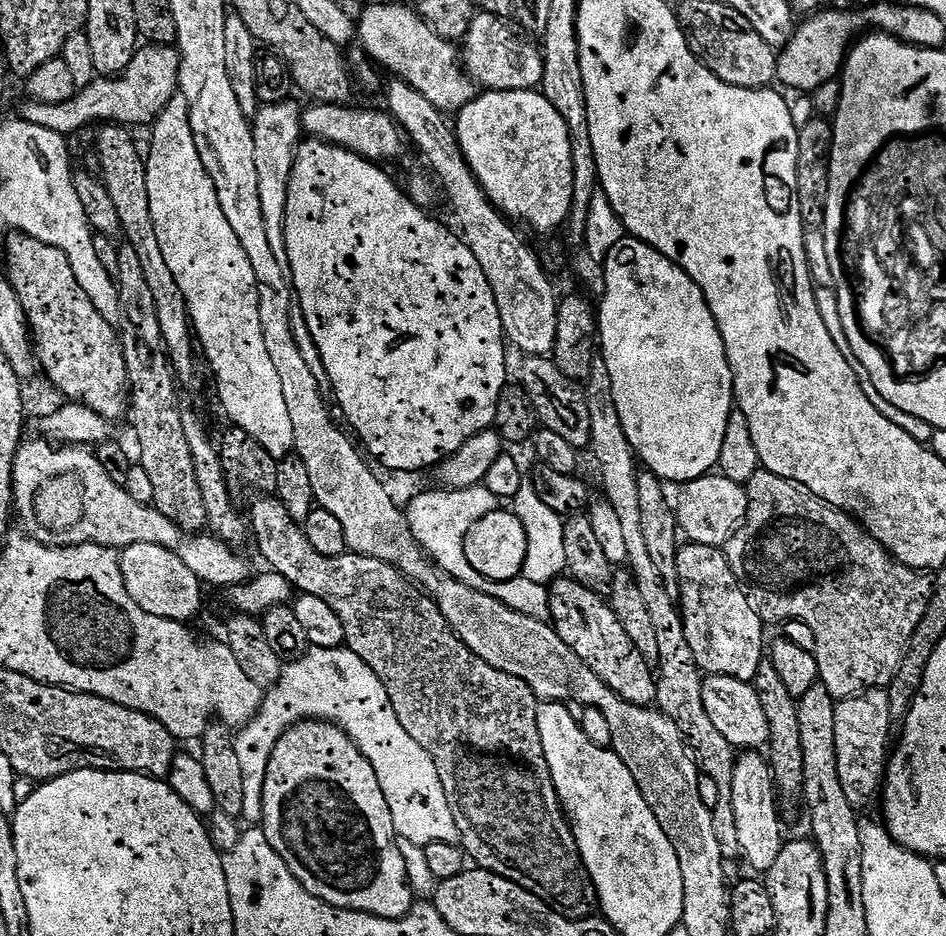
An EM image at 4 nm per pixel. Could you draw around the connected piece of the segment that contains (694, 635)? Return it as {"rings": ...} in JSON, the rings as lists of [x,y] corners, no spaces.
{"rings":[[[685,543],[678,554],[678,578],[680,579],[678,607],[680,616],[684,619],[686,642],[690,642],[690,650],[701,673],[729,676],[751,682],[758,674],[758,666],[766,658],[766,640],[764,644],[766,624],[750,606],[748,593],[738,582],[734,570],[730,570],[725,549]]]}

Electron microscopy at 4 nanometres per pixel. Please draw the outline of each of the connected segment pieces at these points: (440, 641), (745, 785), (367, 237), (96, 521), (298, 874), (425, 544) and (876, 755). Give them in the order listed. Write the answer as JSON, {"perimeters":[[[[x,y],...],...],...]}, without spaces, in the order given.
{"perimeters":[[[[264,494],[253,500],[256,501],[253,502],[252,509],[246,512],[246,520],[250,525],[251,539],[256,539],[256,548],[260,551],[261,558],[268,563],[266,565],[271,571],[284,575],[297,593],[322,598],[322,602],[326,602],[326,606],[330,606],[330,610],[334,610],[334,614],[338,614],[338,619],[342,621],[344,644],[351,652],[358,654],[358,658],[362,658],[362,662],[366,662],[366,666],[370,666],[370,670],[374,670],[374,674],[378,674],[382,686],[386,686],[386,694],[390,694],[390,706],[394,706],[394,714],[398,718],[398,722],[402,722],[402,730],[406,730],[406,734],[410,734],[410,738],[414,738],[414,742],[418,742],[418,746],[422,746],[422,750],[426,750],[430,754],[430,758],[438,770],[438,778],[442,782],[446,802],[450,806],[450,810],[454,814],[454,822],[458,826],[459,845],[464,849],[467,859],[474,862],[477,868],[490,870],[494,874],[522,886],[522,890],[530,890],[530,894],[542,898],[542,902],[546,902],[553,910],[566,918],[582,920],[585,916],[593,915],[594,909],[597,907],[596,891],[592,885],[592,880],[584,871],[584,863],[580,861],[580,851],[572,833],[572,826],[568,823],[568,817],[564,815],[564,809],[560,807],[560,799],[552,781],[550,766],[546,762],[546,754],[542,750],[542,734],[538,734],[538,701],[536,695],[530,690],[530,686],[526,686],[526,682],[522,682],[522,678],[514,678],[514,674],[494,670],[494,666],[490,666],[490,662],[482,662],[482,658],[478,658],[478,654],[474,654],[474,650],[467,648],[457,638],[450,622],[446,622],[442,610],[438,610],[436,601],[423,588],[413,584],[392,564],[382,562],[378,558],[358,556],[350,551],[345,552],[342,556],[326,558],[326,554],[318,554],[318,550],[314,550],[314,546],[310,546],[310,538],[306,538],[303,527],[296,523],[289,511],[286,510],[286,506],[282,506],[282,502],[277,500],[275,495]]],[[[744,750],[737,755],[732,775],[732,805],[734,806],[734,823],[738,826],[738,842],[742,860],[756,871],[753,873],[767,874],[784,848],[786,836],[780,833],[782,812],[778,807],[776,783],[772,781],[772,768],[759,751]]],[[[308,138],[301,143],[296,149],[290,174],[290,190],[286,198],[284,237],[288,255],[287,271],[290,273],[295,299],[306,318],[306,326],[310,326],[314,346],[318,346],[318,354],[322,354],[330,389],[348,419],[347,427],[358,440],[360,435],[359,443],[366,452],[368,447],[367,455],[377,465],[380,463],[392,472],[416,472],[431,464],[432,467],[439,465],[450,452],[458,450],[462,442],[474,438],[474,434],[489,431],[495,425],[498,398],[506,383],[504,375],[508,372],[504,365],[506,337],[502,318],[498,314],[498,302],[494,302],[494,290],[490,290],[490,282],[486,282],[486,274],[482,274],[482,266],[478,266],[478,258],[474,258],[470,246],[466,246],[451,227],[448,229],[434,217],[428,216],[432,214],[416,205],[407,191],[401,185],[399,188],[380,167],[379,163],[364,160],[358,153],[328,144],[324,140]]],[[[39,439],[21,443],[16,454],[12,498],[15,515],[24,527],[21,528],[23,535],[31,536],[47,548],[101,544],[123,550],[142,542],[166,546],[166,550],[178,554],[178,558],[194,570],[201,585],[213,584],[221,590],[253,578],[254,570],[246,557],[239,556],[235,547],[211,534],[187,536],[152,504],[134,502],[134,498],[126,494],[123,484],[113,482],[107,476],[95,451],[84,446],[57,446],[47,439]]],[[[306,720],[285,730],[270,754],[262,806],[262,827],[270,846],[274,846],[282,862],[290,866],[290,874],[314,898],[335,908],[391,920],[412,911],[414,893],[406,874],[406,862],[402,862],[402,850],[396,848],[398,837],[394,818],[390,818],[390,806],[386,806],[386,794],[378,786],[374,766],[370,766],[343,728]]],[[[475,484],[472,488],[453,488],[451,490],[439,490],[440,492],[420,492],[412,501],[406,504],[408,525],[414,534],[414,538],[420,543],[429,560],[440,569],[448,573],[455,580],[462,581],[479,592],[486,593],[495,600],[502,601],[511,609],[517,609],[520,613],[536,619],[549,617],[549,589],[543,584],[536,584],[523,576],[513,580],[488,580],[478,574],[470,562],[466,562],[466,550],[464,539],[468,528],[478,522],[478,518],[486,518],[486,514],[497,511],[502,501],[499,496],[490,494],[490,490],[483,484]]],[[[871,688],[859,696],[851,696],[839,701],[834,710],[834,750],[838,750],[838,778],[842,781],[842,790],[846,790],[846,798],[850,798],[850,806],[857,810],[868,808],[872,799],[882,792],[884,773],[890,755],[888,736],[893,735],[892,719],[890,718],[890,702],[887,691]]]]}

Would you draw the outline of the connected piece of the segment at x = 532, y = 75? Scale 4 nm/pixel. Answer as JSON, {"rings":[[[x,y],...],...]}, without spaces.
{"rings":[[[486,11],[475,13],[462,41],[462,64],[465,73],[481,87],[491,91],[537,89],[544,73],[541,49],[513,36],[511,25]]]}

